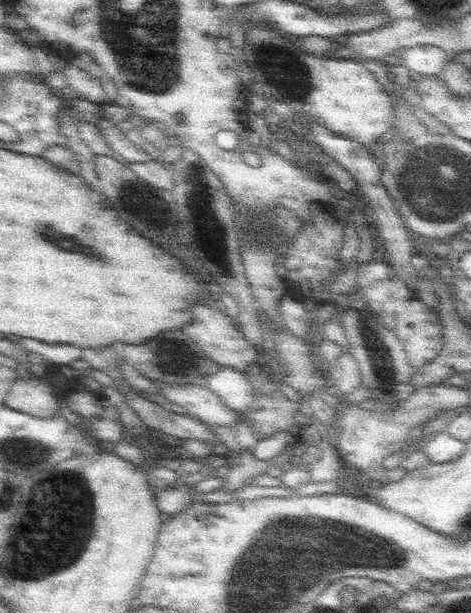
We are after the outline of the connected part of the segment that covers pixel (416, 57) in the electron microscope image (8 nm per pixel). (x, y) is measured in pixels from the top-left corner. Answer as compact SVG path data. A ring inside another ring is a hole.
M417 45L403 55L403 65L427 77L441 76L448 65L448 55L437 45Z

